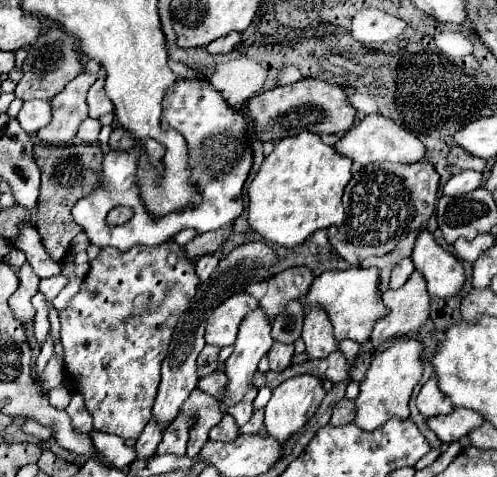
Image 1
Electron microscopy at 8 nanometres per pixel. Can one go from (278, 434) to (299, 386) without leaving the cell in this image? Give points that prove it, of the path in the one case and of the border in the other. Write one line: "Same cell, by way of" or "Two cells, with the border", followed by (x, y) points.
Same cell, by way of (283, 409)

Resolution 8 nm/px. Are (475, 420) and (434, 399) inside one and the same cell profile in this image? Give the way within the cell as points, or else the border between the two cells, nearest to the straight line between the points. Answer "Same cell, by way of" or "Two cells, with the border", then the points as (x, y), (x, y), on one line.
Two cells, with the border (426, 419), (435, 416), (451, 414), (451, 412), (453, 412), (454, 410), (454, 407)

